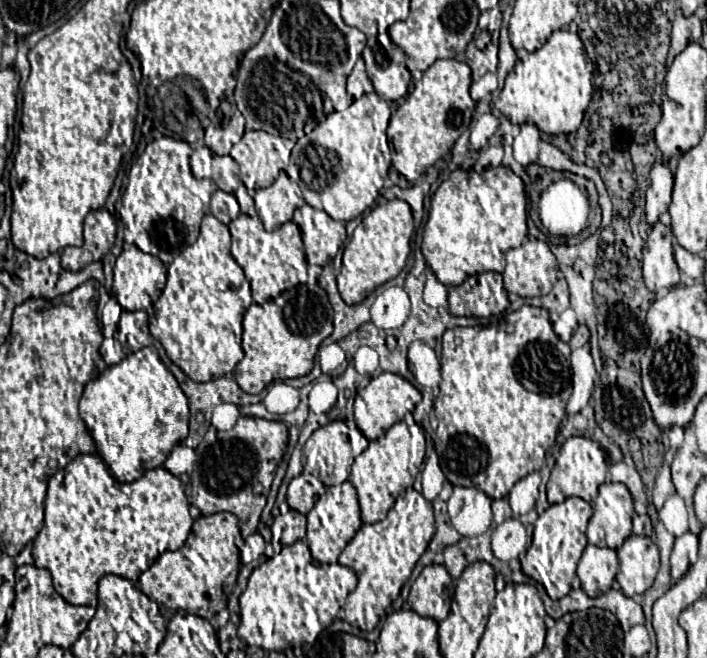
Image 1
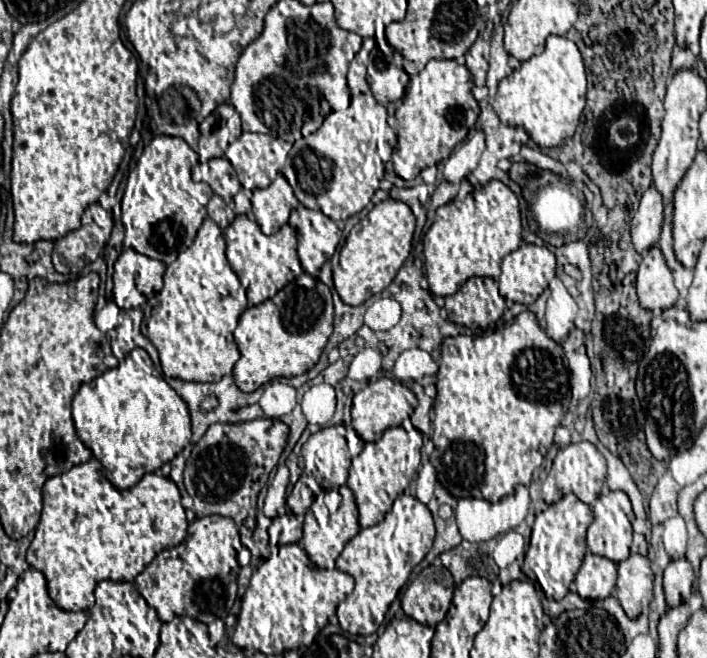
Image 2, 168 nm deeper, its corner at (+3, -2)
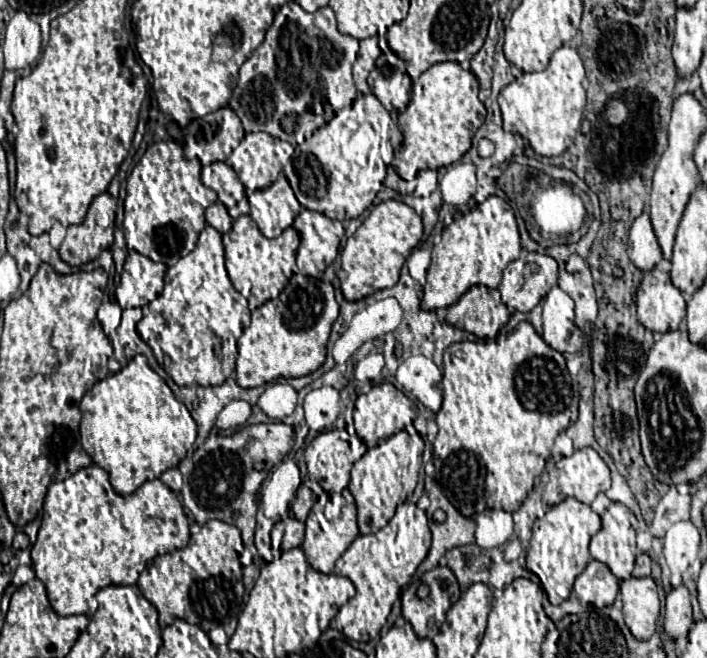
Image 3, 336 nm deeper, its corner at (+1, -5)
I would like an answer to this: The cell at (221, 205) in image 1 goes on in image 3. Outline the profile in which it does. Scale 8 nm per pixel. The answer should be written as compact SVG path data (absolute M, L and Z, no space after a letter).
M213 203L211 207L207 207L205 217L207 217L207 223L209 223L211 227L215 227L219 233L229 233L229 231L231 231L233 219L231 219L231 215L227 213L227 209L223 207L223 203Z

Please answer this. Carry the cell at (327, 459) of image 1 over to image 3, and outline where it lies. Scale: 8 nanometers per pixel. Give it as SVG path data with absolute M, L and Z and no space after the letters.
M345 429L325 431L319 437L311 441L311 445L305 449L305 463L309 469L309 475L317 479L317 483L327 493L339 493L349 483L349 471L354 465L354 453L349 445L349 434Z

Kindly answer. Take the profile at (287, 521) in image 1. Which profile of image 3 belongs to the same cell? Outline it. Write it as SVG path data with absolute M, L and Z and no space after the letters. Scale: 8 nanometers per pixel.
M287 517L277 522L271 531L271 549L276 556L303 543L305 524L294 517Z

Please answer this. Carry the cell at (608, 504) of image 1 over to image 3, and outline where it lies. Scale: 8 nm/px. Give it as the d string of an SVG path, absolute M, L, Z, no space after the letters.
M612 502L607 511L601 515L603 527L591 539L593 559L605 563L617 579L631 577L637 557L635 529L630 520L633 514L619 502Z

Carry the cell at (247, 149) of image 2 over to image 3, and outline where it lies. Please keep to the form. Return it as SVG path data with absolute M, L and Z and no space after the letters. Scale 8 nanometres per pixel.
M247 133L227 163L235 169L245 189L265 189L275 183L284 165L291 162L294 148L267 133Z

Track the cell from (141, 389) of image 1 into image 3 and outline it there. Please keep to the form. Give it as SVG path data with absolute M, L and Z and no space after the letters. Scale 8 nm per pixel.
M137 355L121 371L95 383L81 401L81 413L81 445L109 473L109 481L119 495L129 495L145 481L177 467L197 437L191 413L149 367L145 355Z

